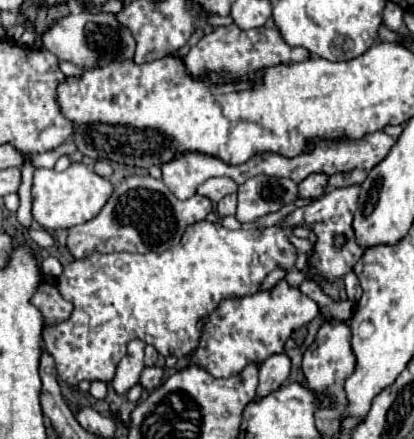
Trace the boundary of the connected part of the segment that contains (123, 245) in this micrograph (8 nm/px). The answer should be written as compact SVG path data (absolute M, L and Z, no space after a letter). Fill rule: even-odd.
M131 175L113 191L105 207L97 217L87 223L71 227L67 233L67 251L73 259L87 259L91 253L161 253L175 247L181 241L187 225L203 221L211 211L211 201L201 195L193 195L185 201L177 199L161 179L149 175Z

